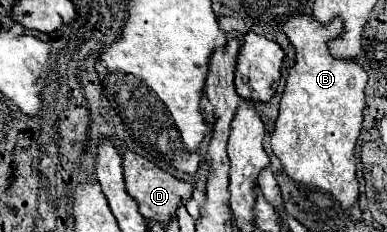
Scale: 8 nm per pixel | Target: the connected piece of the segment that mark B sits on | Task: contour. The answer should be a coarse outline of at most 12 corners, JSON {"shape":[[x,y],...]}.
{"shape":[[293,17],[297,49],[271,149],[341,211],[359,199],[367,73]]}

